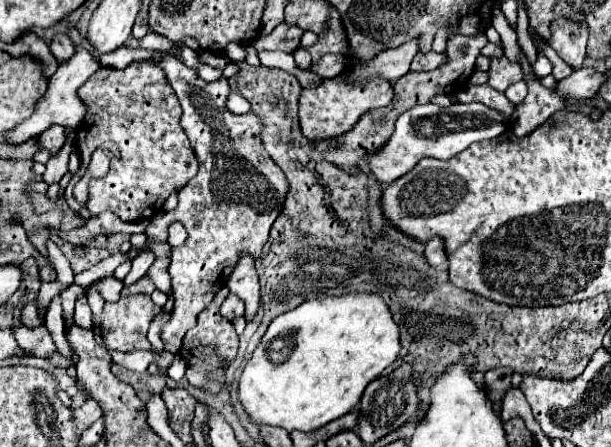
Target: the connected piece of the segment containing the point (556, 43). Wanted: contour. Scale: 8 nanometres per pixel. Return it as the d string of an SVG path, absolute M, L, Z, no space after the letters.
M556 21L552 25L552 37L550 37L550 45L556 49L556 53L574 69L582 67L584 59L586 59L588 28L586 25L578 25L582 27L586 33L568 33L564 29L564 21Z

